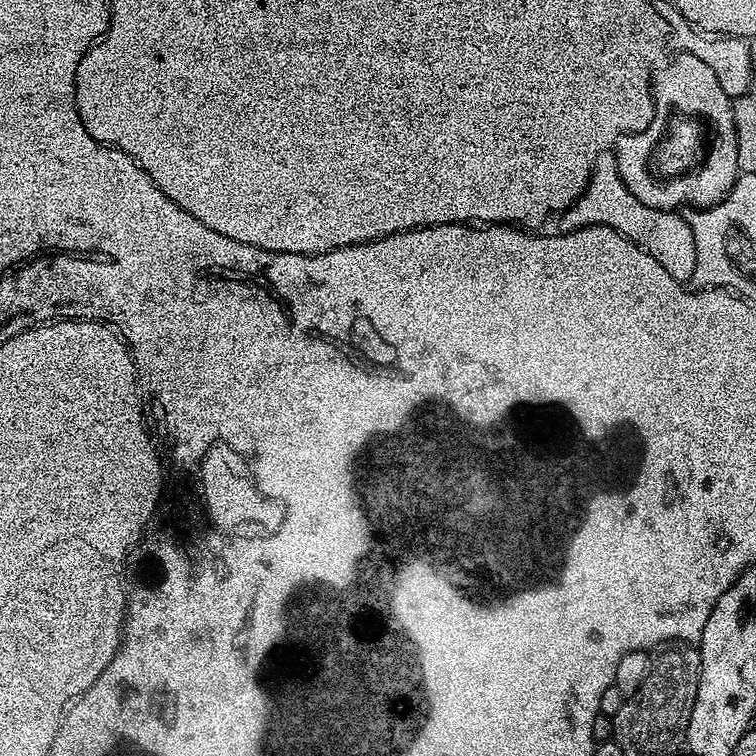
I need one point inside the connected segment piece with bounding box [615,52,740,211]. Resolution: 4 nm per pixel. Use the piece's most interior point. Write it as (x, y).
(686, 86)

